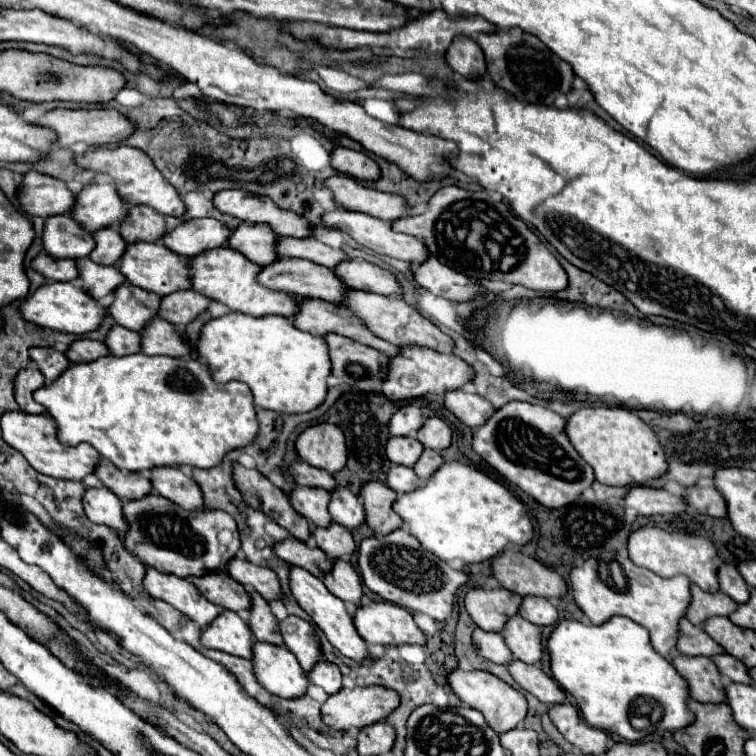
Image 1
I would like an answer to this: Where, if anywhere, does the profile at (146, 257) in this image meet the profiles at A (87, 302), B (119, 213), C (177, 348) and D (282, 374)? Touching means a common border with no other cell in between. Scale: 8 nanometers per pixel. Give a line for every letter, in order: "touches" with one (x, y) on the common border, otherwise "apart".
A: apart
B: apart
C: apart
D: apart

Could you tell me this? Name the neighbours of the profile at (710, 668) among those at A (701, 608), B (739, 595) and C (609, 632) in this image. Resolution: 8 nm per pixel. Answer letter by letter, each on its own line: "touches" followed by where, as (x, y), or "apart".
A: apart
B: apart
C: touches (682, 676)

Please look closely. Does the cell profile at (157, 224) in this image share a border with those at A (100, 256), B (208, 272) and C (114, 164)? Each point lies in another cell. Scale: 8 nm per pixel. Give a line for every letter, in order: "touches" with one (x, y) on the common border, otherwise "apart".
A: touches (122, 236)
B: apart
C: touches (148, 206)

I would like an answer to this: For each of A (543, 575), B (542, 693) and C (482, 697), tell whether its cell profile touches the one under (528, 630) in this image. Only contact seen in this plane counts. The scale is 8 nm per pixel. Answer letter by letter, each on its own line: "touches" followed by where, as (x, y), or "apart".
A: apart
B: touches (526, 662)
C: apart

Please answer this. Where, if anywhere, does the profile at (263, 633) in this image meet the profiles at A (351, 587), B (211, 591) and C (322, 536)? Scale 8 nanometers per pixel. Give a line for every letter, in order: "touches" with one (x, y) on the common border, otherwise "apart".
A: apart
B: touches (250, 602)
C: apart

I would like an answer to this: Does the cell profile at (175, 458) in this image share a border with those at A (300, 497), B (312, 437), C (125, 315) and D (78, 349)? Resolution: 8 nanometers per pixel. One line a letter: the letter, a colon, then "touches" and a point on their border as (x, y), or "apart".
A: apart
B: apart
C: apart
D: touches (90, 361)

